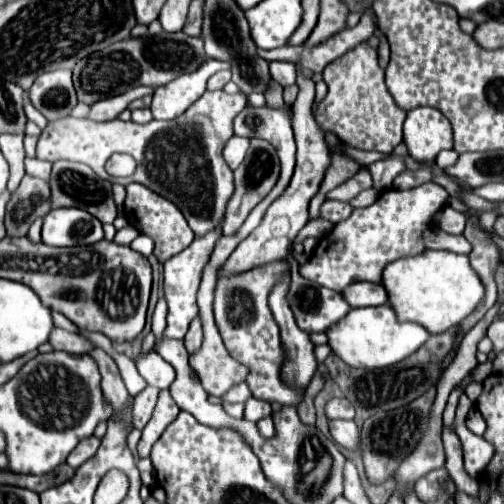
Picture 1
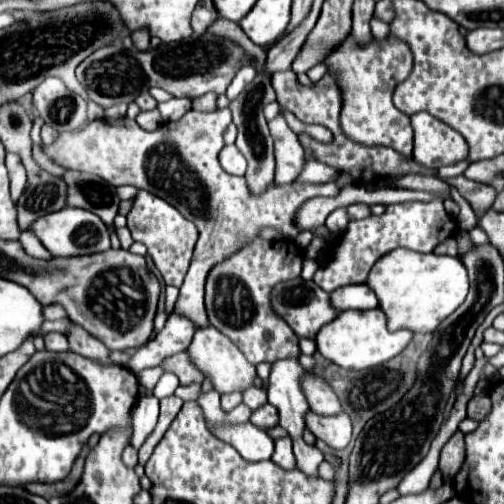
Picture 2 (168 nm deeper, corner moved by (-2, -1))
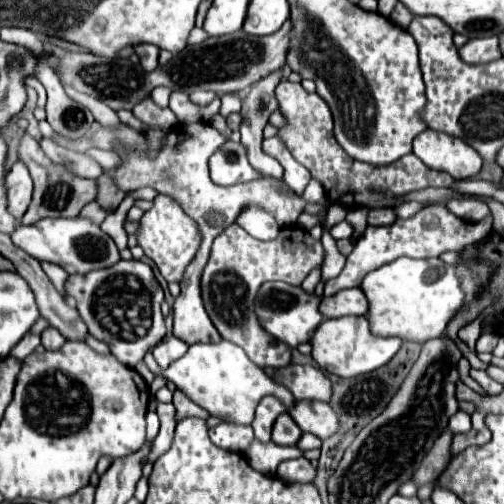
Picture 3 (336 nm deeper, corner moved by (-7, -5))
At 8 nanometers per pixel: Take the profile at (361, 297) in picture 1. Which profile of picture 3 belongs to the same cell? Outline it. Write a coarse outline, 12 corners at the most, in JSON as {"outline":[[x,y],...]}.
{"outline":[[347,288],[321,300],[325,318],[365,316],[361,288]]}

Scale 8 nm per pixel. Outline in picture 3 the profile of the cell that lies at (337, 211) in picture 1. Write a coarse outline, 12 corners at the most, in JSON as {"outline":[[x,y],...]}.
{"outline":[[395,208],[369,212],[371,226],[389,226],[397,220]]}

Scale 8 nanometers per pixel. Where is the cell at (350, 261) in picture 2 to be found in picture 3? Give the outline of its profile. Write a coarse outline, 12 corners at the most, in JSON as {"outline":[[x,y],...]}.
{"outline":[[427,206],[393,226],[367,226],[325,296],[355,288],[401,256],[461,252],[493,230]]}

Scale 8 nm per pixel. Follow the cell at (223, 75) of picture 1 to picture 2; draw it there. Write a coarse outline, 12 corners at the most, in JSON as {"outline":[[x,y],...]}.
{"outline":[[214,92],[192,100],[194,110],[210,112],[216,108]]}

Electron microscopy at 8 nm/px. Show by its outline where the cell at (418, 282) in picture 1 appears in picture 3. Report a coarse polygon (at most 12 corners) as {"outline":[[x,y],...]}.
{"outline":[[405,256],[361,290],[373,334],[443,336],[465,296],[453,266]]}

